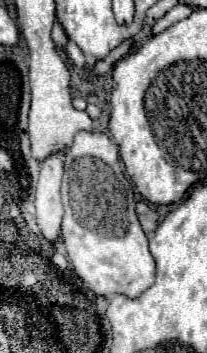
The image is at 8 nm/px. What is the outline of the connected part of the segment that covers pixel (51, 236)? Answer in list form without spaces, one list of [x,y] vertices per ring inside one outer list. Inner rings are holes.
[[[54,152],[40,164],[40,182],[36,190],[36,222],[42,236],[48,242],[60,238],[62,224],[62,174],[64,174],[64,152]]]

